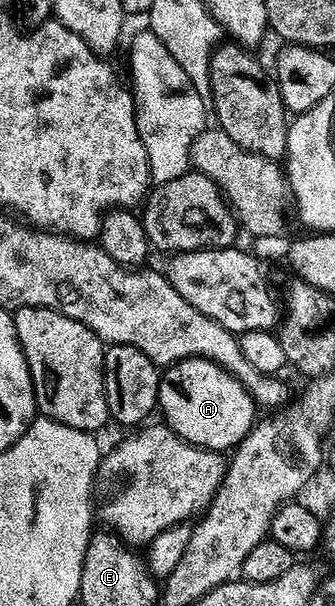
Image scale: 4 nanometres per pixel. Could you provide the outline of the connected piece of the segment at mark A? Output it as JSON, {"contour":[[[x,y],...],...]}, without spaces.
{"contour":[[[185,359],[176,363],[162,376],[158,394],[160,415],[163,415],[165,426],[171,427],[185,443],[208,451],[230,453],[237,449],[256,426],[254,398],[246,392],[246,387],[235,375],[229,375],[224,368],[218,367],[209,359]]]}

